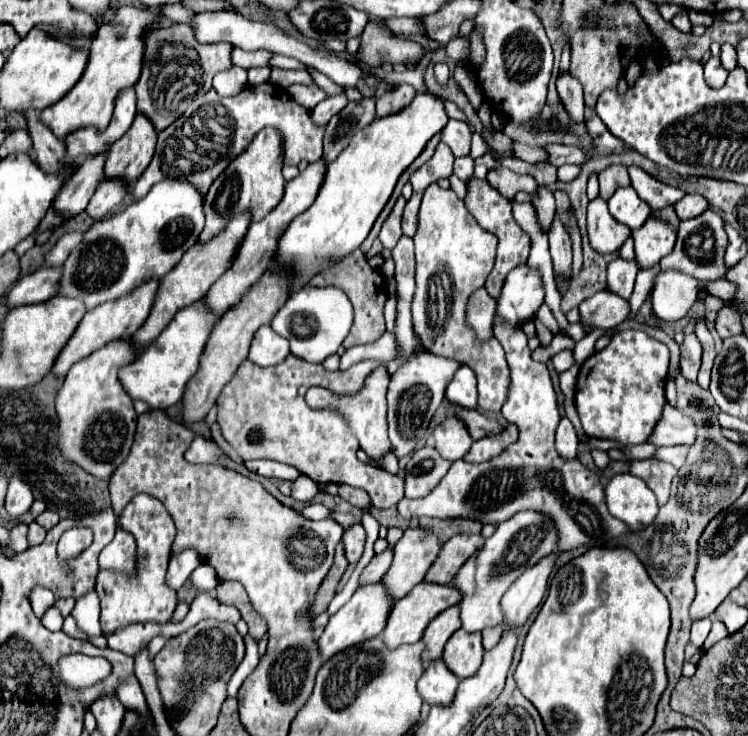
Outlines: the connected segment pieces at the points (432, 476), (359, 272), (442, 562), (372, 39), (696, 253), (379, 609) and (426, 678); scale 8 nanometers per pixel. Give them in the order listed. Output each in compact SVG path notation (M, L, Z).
M422 447L412 453L406 465L406 497L418 499L422 495L428 495L438 479L446 475L450 465L452 463L442 459L434 447Z
M360 249L352 251L344 259L336 261L328 269L314 275L310 279L310 285L314 285L314 287L334 285L334 287L342 289L348 295L348 299L352 301L352 305L354 305L354 325L352 325L348 337L344 339L344 349L354 347L354 345L372 343L374 339L378 339L386 331L384 329L384 315L382 315L382 307L384 307L384 301L388 297L386 295L386 279L368 265L368 261L366 261L366 257L364 257L364 253Z
M454 535L450 541L444 543L434 567L426 575L426 581L450 585L466 559L472 557L482 545L482 535Z
M366 25L362 33L360 45L360 61L372 67L380 67L384 63L418 63L422 59L422 47L414 41L404 41L394 37L388 29L380 25Z
M704 211L702 215L680 223L676 247L674 247L674 251L670 255L666 255L660 261L660 267L662 269L678 267L680 271L686 271L688 275L694 275L700 281L714 283L718 279L724 279L724 275L728 271L728 267L724 265L726 245L728 245L728 237L726 237L726 231L724 231L722 217L718 213L714 213L714 211Z
M384 583L360 585L356 593L352 595L352 599L330 617L322 637L318 639L322 659L330 659L330 655L336 655L338 651L344 651L346 647L352 647L354 643L362 643L366 639L372 639L374 635L380 635L386 627L392 607L394 607L394 599L388 595Z
M442 659L434 661L418 681L418 693L428 705L448 707L454 701L458 677L450 673Z

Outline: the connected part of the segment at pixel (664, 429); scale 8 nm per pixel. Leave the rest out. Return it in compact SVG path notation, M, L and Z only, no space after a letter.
M664 405L662 419L654 429L654 435L648 439L650 443L664 447L664 445L692 445L696 443L696 423L692 417L682 415L678 409Z

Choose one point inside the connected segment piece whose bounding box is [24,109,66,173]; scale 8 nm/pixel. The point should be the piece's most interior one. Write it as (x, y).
(48, 150)

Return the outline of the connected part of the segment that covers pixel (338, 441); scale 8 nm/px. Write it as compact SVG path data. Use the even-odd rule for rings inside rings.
M288 355L282 363L272 367L258 367L246 359L234 379L222 389L222 397L218 397L218 423L222 435L244 461L280 461L296 467L318 485L344 483L364 489L370 495L372 507L394 507L404 497L404 481L384 469L378 471L378 467L356 459L358 439L346 427L346 419L340 411L314 411L304 401L306 391L314 385L336 395L354 395L378 365L378 359L366 359L348 371L326 371L322 365L302 363L302 359L294 359L294 355Z

